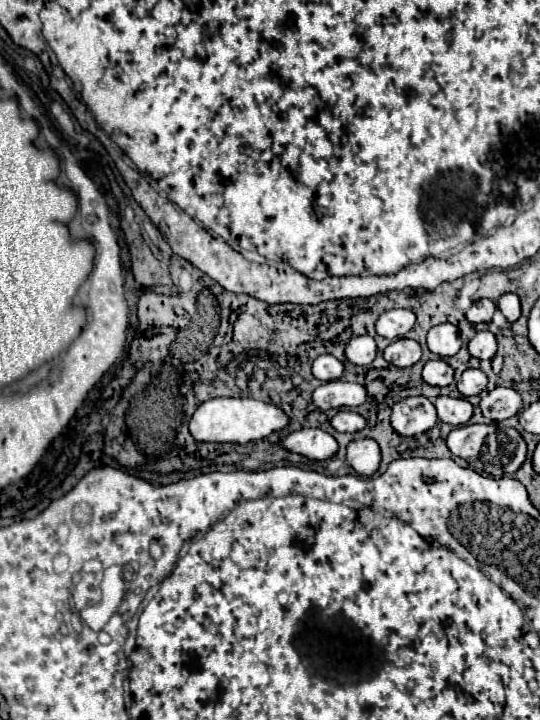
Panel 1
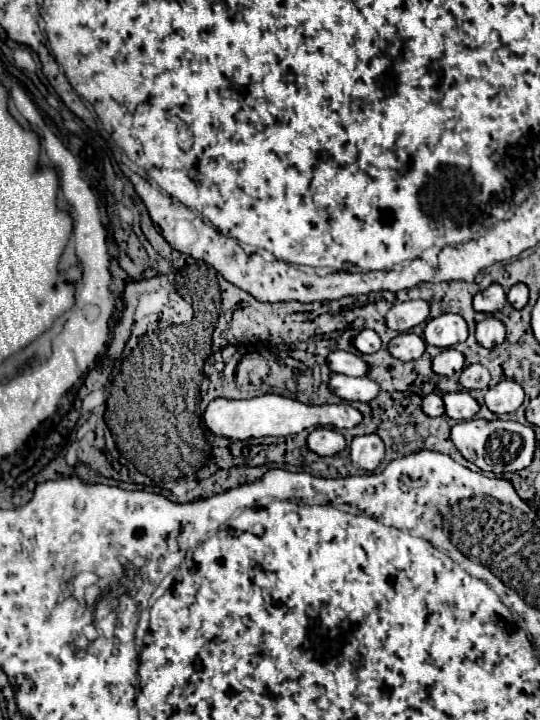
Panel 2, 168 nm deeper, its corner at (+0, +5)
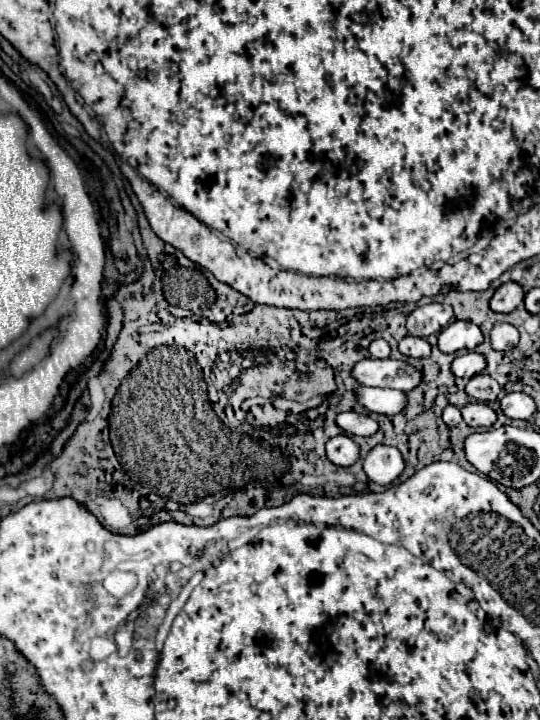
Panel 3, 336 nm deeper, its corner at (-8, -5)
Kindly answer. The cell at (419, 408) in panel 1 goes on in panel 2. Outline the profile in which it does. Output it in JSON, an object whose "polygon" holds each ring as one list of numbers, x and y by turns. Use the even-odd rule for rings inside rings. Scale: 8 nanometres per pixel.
{"polygon":[[432,393,432,395,424,397,424,401,422,401,422,409,424,409,424,413,430,415,430,417,444,415,444,401,442,401,440,395,434,395,434,393]]}

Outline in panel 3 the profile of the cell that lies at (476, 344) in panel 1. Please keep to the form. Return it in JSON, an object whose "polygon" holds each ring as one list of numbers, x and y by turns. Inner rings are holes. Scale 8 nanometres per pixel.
{"polygon":[[498,323,490,331,490,343,496,351,510,351,518,345,518,329,510,323]]}

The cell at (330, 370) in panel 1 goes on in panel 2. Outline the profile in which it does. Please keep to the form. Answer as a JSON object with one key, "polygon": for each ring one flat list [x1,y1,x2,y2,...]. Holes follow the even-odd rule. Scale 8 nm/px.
{"polygon":[[332,351,328,355,328,367,332,373,342,373,342,375,352,375,352,377,366,377,370,371,370,365,354,353,348,351]]}

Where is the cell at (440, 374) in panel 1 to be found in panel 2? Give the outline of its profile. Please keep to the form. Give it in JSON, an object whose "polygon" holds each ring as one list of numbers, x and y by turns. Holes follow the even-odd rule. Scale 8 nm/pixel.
{"polygon":[[444,349,432,361,432,369,436,373,448,375,448,377,452,377,458,371,462,371,462,367,464,367,464,355,460,351,456,351,456,349]]}

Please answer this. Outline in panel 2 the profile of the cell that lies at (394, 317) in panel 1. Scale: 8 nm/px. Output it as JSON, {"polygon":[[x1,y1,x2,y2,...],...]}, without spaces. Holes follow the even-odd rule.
{"polygon":[[424,299,394,303,394,307,386,315,386,323,394,331,410,331,412,327,424,323,430,315,430,303]]}

